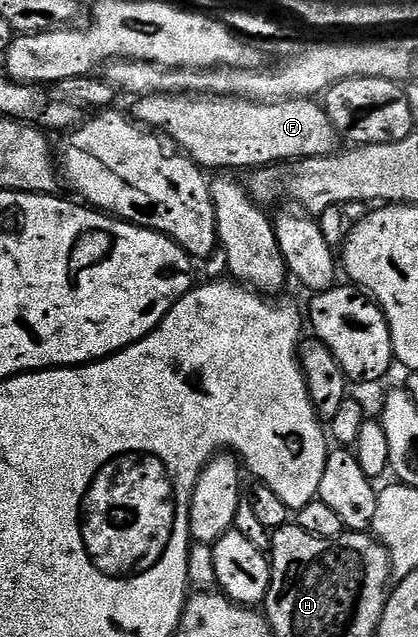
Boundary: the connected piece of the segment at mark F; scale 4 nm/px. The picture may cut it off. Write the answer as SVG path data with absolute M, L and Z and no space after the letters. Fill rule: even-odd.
M157 92L154 96L140 96L133 101L133 119L139 124L170 137L181 151L198 163L203 170L257 170L277 165L278 160L298 162L311 156L333 156L340 148L338 131L332 126L325 107L314 98L292 100L244 100L240 96L208 96L188 92Z

